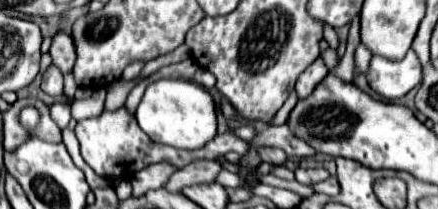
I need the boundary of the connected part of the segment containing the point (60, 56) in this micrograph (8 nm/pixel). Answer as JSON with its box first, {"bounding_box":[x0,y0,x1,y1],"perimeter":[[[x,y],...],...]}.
{"bounding_box":[49,32,75,74],"perimeter":[[[57,32],[57,34],[53,36],[49,54],[51,54],[51,58],[53,58],[53,64],[55,64],[63,74],[73,72],[73,66],[75,66],[75,46],[73,46],[71,36],[67,36],[65,32]]]}

